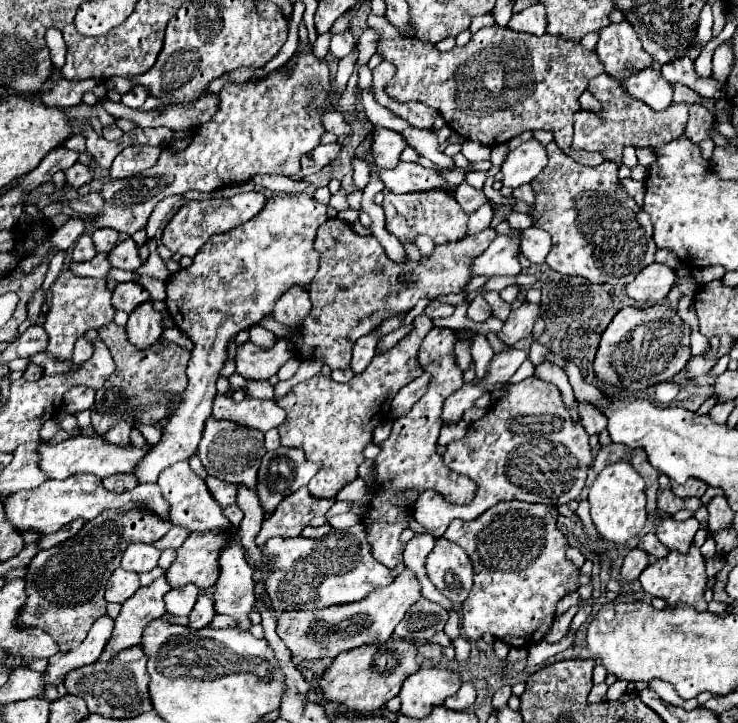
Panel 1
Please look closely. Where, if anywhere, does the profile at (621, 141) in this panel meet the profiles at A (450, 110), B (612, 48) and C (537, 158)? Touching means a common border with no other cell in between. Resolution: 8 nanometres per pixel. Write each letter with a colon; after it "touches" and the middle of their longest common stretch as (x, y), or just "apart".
A: touches (572, 130)
B: touches (611, 77)
C: apart

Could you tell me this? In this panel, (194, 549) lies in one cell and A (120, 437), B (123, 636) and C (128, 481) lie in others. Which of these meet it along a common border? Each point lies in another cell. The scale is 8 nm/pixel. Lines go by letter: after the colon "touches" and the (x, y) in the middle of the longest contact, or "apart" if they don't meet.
A: apart
B: touches (167, 581)
C: apart

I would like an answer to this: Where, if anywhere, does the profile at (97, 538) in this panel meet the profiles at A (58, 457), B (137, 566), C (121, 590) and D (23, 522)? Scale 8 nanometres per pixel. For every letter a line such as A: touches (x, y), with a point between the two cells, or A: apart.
A: apart
B: touches (131, 544)
C: touches (106, 584)
D: touches (130, 508)

